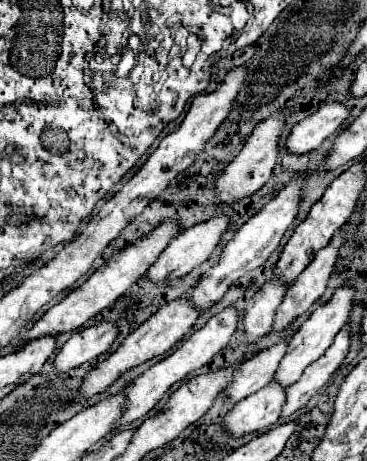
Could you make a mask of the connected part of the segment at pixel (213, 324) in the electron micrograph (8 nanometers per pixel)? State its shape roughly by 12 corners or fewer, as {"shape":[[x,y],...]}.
{"shape":[[233,306],[127,388],[119,424],[139,420],[175,382],[209,364],[237,330]]}

